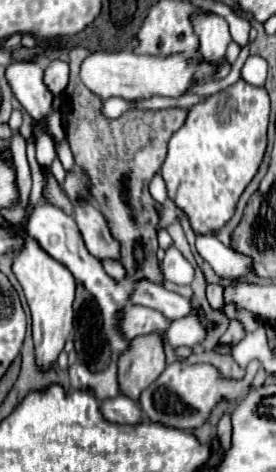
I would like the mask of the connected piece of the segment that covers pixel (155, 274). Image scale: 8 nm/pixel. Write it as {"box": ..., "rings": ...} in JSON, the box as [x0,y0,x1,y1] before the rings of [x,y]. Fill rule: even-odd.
{"box":[62,47,188,285],"rings":[[[74,47],[68,53],[70,83],[62,93],[62,119],[68,133],[68,143],[76,167],[80,167],[88,177],[86,189],[90,201],[102,211],[110,233],[122,247],[120,263],[126,269],[126,279],[132,283],[148,279],[162,285],[164,277],[156,259],[156,227],[162,217],[162,205],[148,193],[148,183],[166,157],[168,139],[182,127],[182,119],[186,119],[188,111],[180,107],[146,113],[142,109],[130,109],[120,119],[106,119],[100,111],[102,99],[94,95],[78,77],[80,63],[86,55],[88,49],[84,47]]]}

